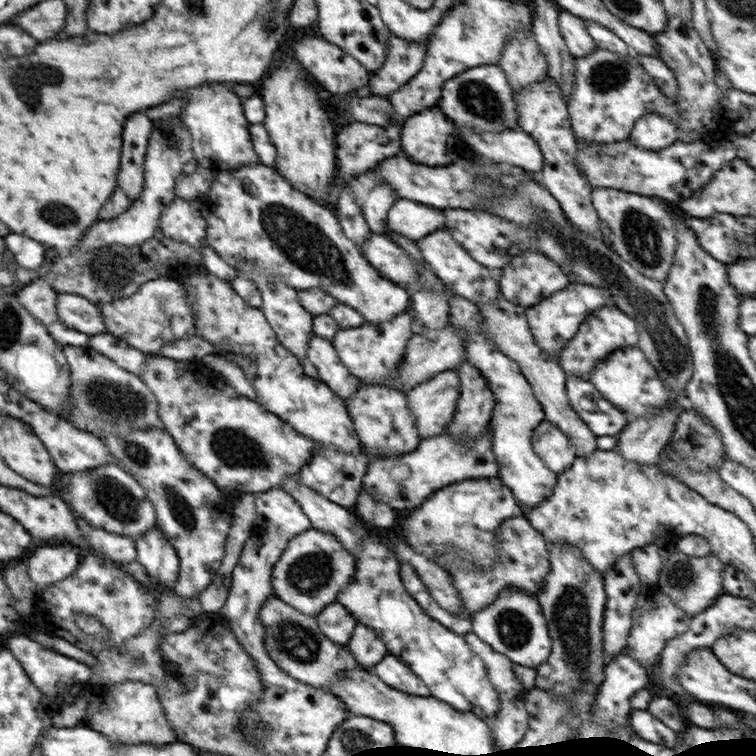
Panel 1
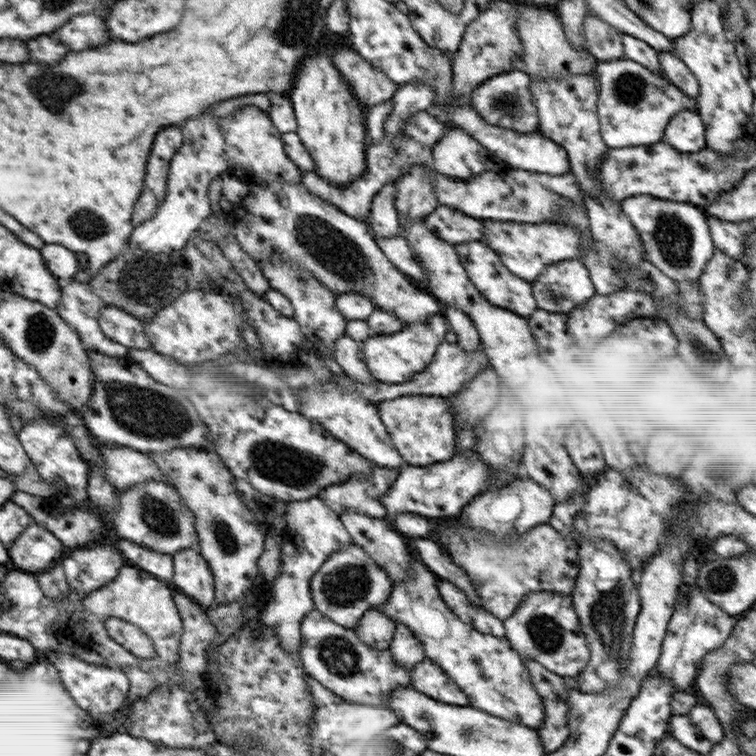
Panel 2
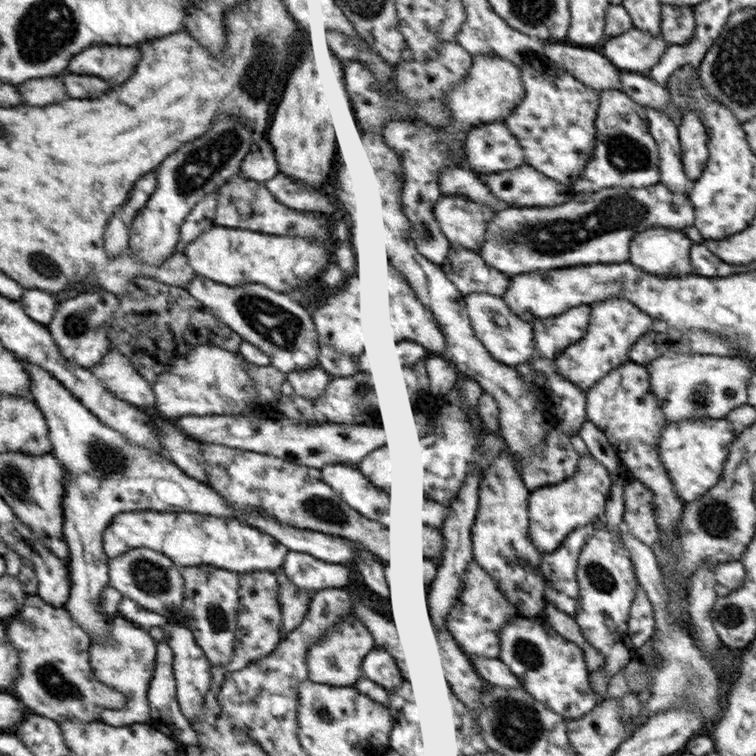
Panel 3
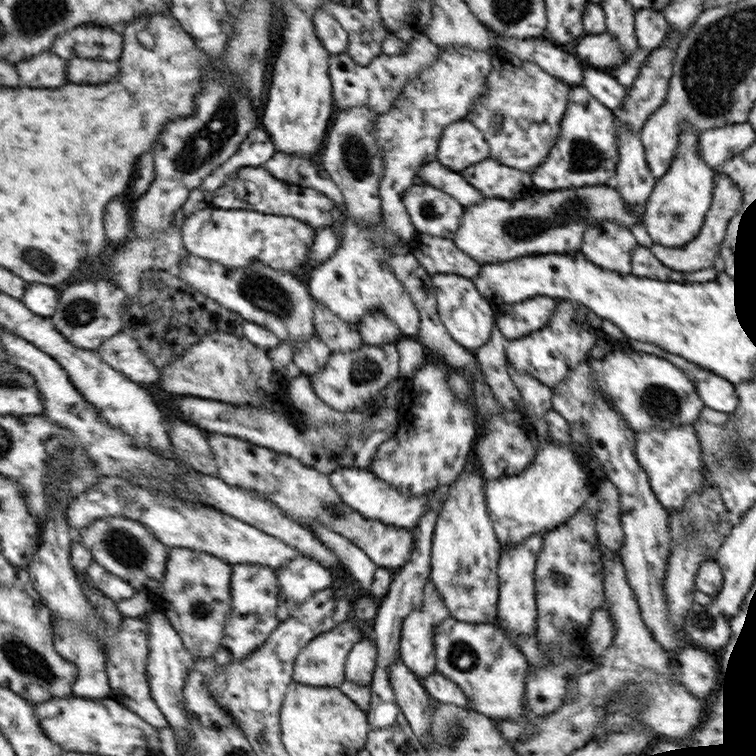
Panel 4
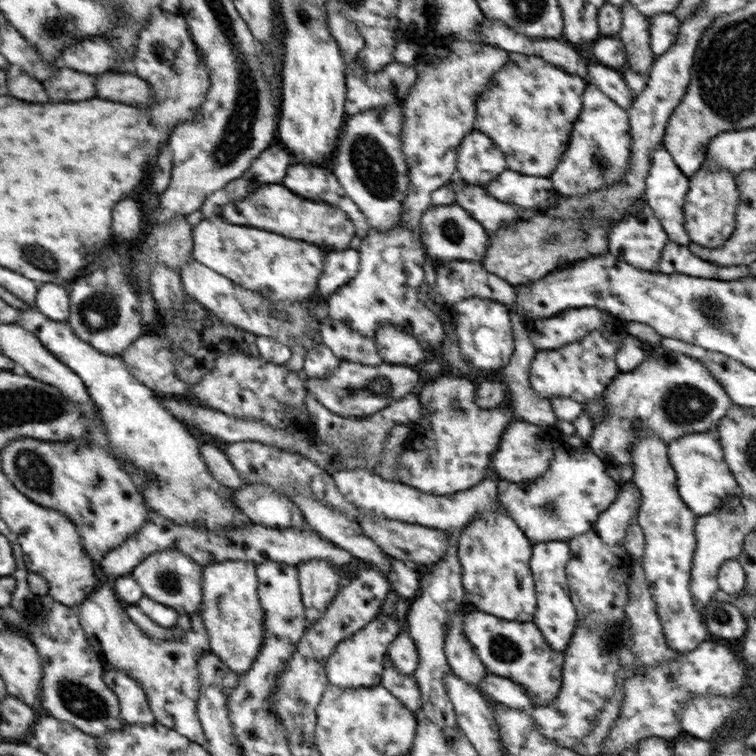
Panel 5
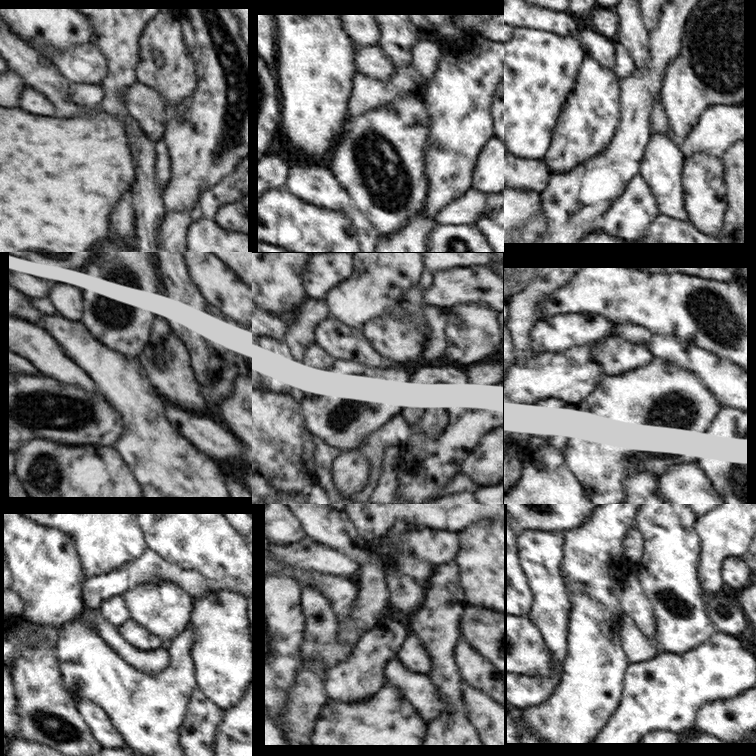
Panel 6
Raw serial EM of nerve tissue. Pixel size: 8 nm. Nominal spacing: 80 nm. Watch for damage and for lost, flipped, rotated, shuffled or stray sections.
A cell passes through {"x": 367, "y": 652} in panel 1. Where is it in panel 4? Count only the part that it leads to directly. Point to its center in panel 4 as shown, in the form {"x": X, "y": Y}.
{"x": 360, "y": 665}

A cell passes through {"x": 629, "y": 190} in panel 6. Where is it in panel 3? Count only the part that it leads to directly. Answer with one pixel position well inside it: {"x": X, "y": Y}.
{"x": 663, "y": 252}

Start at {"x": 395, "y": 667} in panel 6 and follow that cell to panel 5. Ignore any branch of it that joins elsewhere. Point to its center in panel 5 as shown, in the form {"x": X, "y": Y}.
{"x": 403, "y": 687}

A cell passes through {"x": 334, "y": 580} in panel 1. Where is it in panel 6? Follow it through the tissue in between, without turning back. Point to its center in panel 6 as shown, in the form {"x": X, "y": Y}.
{"x": 361, "y": 676}

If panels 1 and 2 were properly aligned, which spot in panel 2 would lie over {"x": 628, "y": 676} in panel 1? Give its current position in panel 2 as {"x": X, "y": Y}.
{"x": 664, "y": 683}

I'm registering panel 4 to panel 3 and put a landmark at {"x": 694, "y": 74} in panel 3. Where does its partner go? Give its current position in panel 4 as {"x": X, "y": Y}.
{"x": 665, "y": 75}

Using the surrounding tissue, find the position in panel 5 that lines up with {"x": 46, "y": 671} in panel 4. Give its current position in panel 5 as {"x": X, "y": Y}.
{"x": 94, "y": 700}

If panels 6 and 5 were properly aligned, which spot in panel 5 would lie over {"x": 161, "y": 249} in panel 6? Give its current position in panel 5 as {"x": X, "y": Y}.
{"x": 162, "y": 243}

